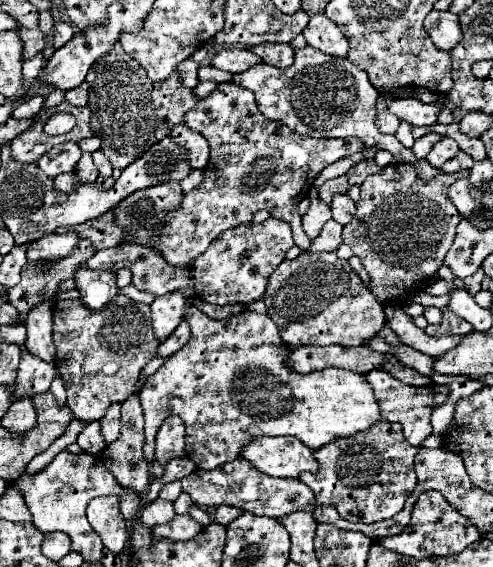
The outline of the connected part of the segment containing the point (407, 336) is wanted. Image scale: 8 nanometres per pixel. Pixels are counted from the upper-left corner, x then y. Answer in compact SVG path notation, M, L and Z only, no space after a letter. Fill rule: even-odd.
M386 306L384 312L390 328L400 334L404 344L432 358L444 354L444 350L456 348L460 342L460 336L428 336L414 324L414 320L400 306Z

